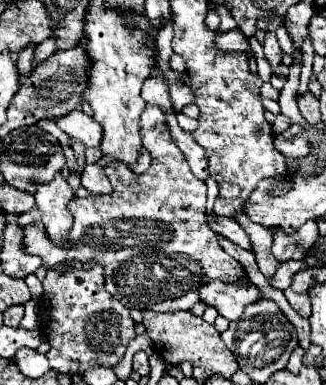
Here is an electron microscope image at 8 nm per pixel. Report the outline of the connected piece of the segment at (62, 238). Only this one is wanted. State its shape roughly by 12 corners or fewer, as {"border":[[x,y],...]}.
{"border":[[57,173],[37,183],[35,207],[19,223],[43,221],[53,243],[67,239],[73,215],[73,189]]}

